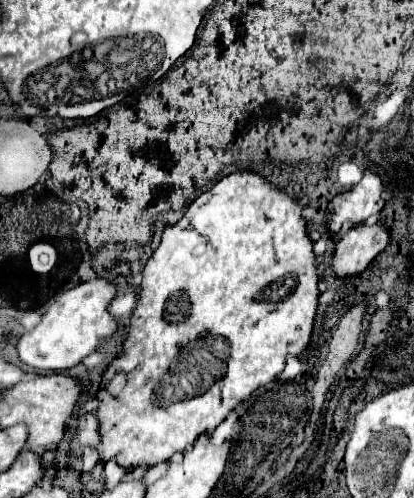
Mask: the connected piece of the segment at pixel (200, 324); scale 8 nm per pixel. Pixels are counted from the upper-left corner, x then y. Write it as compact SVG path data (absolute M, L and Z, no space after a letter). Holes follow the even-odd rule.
M235 171L227 177L223 177L213 189L199 195L183 215L183 219L175 225L169 225L163 231L161 245L153 253L153 257L147 261L143 271L143 283L139 291L139 303L133 311L131 329L125 339L125 353L115 359L101 381L101 391L97 393L101 405L95 411L99 423L101 423L101 443L95 447L99 451L99 459L105 463L111 457L117 457L119 465L123 467L137 467L147 463L149 467L167 461L173 453L187 449L193 445L193 441L201 433L211 433L239 403L249 399L253 391L257 391L261 385L267 385L269 381L275 381L283 369L287 355L299 357L311 341L313 323L317 317L319 307L319 275L317 275L317 255L313 251L313 241L309 237L309 225L303 217L305 205L299 203L293 195L285 193L277 185L273 185L265 175L255 171ZM291 275L297 277L295 291L291 291Z

